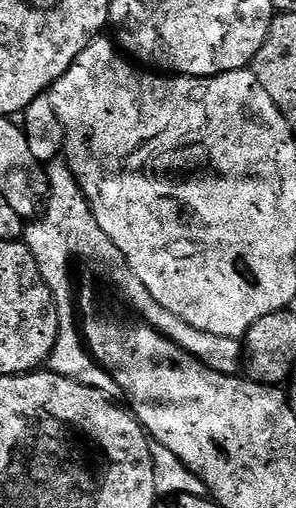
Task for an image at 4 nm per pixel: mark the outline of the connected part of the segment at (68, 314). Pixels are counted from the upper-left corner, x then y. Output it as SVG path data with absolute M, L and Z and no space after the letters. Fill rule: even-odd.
M59 159L47 166L48 196L42 205L42 212L35 219L29 220L24 227L23 242L34 255L34 263L38 263L38 271L42 271L42 279L46 279L46 287L54 297L58 313L58 337L54 343L54 351L48 357L46 365L51 372L62 375L66 379L74 379L86 387L94 387L106 396L115 398L121 392L118 383L114 383L111 375L104 370L92 354L88 352L81 330L78 328L78 297L72 293L72 261L93 261L104 268L106 276L112 280L112 285L124 296L124 301L140 313L139 320L147 323L160 332L164 337L171 337L178 347L187 353L194 354L202 364L218 371L222 375L237 376L241 372L244 359L243 344L235 337L226 335L210 335L210 331L198 331L198 327L190 327L186 319L178 319L178 315L166 311L126 263L122 251L114 247L114 243L102 227L98 227L98 219L94 219L94 211L76 182L67 160ZM77 317L77 321L76 321Z

